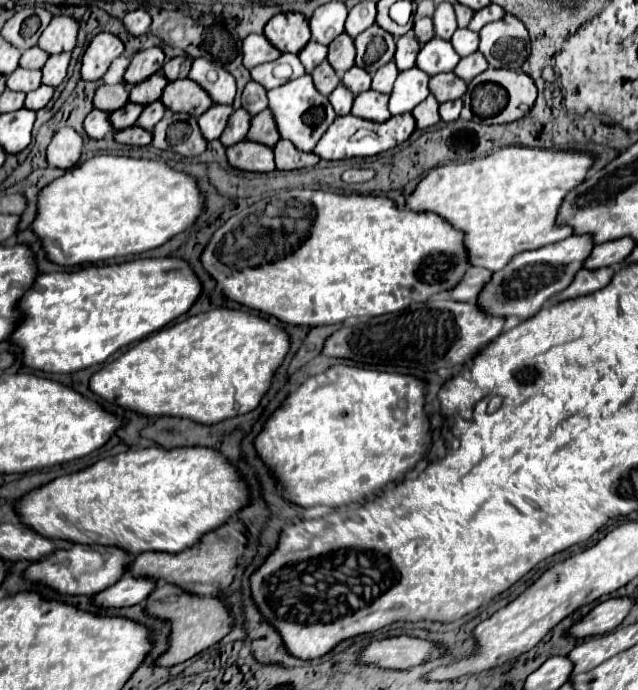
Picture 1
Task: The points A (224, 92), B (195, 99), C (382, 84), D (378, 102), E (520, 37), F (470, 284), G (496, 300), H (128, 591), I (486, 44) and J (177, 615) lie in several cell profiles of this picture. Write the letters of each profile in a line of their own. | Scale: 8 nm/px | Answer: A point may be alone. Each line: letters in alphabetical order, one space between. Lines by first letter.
A
B
C
D
E I
F
G
H
J

